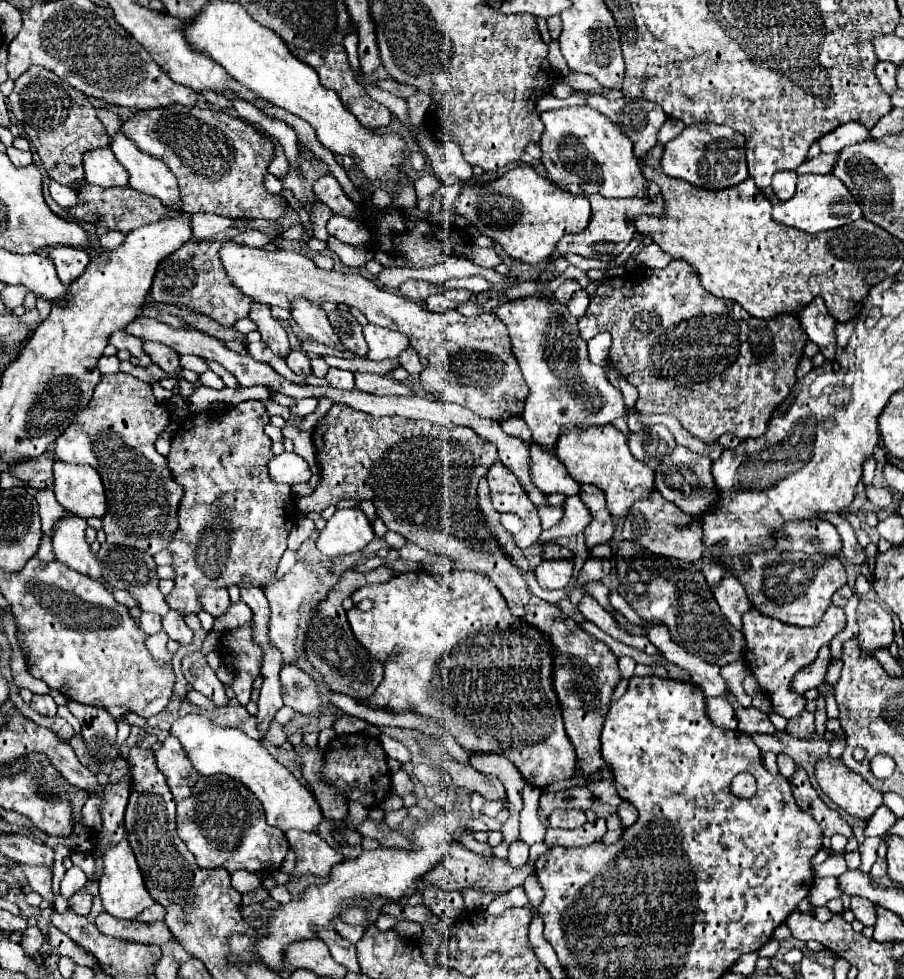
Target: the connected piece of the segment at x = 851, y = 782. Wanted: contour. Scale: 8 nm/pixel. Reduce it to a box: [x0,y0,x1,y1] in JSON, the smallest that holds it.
[815,760,883,820]

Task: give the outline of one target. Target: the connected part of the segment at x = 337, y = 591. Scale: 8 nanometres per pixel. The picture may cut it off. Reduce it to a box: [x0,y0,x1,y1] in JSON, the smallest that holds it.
[305,566,395,698]

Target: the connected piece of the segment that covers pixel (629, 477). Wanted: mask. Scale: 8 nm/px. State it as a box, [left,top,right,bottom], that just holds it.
[557,426,655,518]

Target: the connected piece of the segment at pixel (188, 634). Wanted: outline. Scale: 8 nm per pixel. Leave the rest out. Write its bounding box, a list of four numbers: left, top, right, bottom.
[163,610,193,644]

